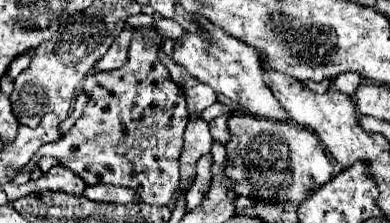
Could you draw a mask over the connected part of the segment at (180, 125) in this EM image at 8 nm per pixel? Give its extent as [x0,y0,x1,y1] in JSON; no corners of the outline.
[27,35,189,205]

